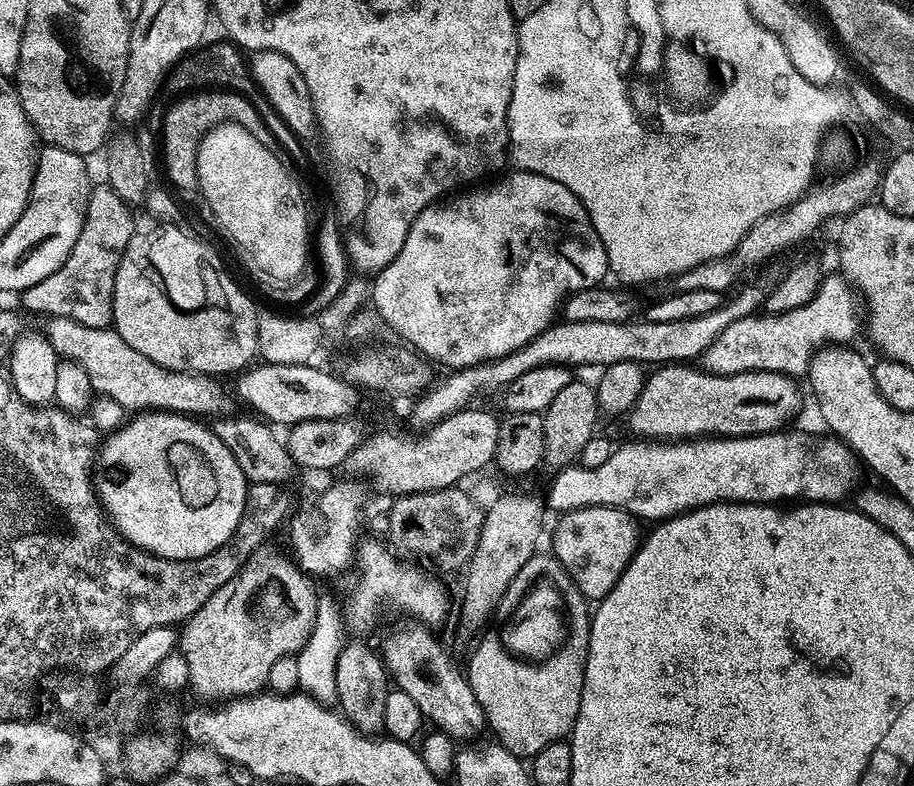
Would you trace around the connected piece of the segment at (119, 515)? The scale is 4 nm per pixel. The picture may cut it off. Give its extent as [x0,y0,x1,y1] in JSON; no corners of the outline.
[98,411,250,560]

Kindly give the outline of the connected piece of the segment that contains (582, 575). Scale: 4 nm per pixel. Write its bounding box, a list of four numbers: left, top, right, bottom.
[550,508,638,602]

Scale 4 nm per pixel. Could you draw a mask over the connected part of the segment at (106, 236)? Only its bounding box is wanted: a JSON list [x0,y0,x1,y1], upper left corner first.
[19,182,134,327]

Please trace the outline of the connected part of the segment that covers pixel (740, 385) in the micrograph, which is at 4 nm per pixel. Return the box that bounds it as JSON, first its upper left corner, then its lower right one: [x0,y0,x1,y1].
[626,363,800,442]

